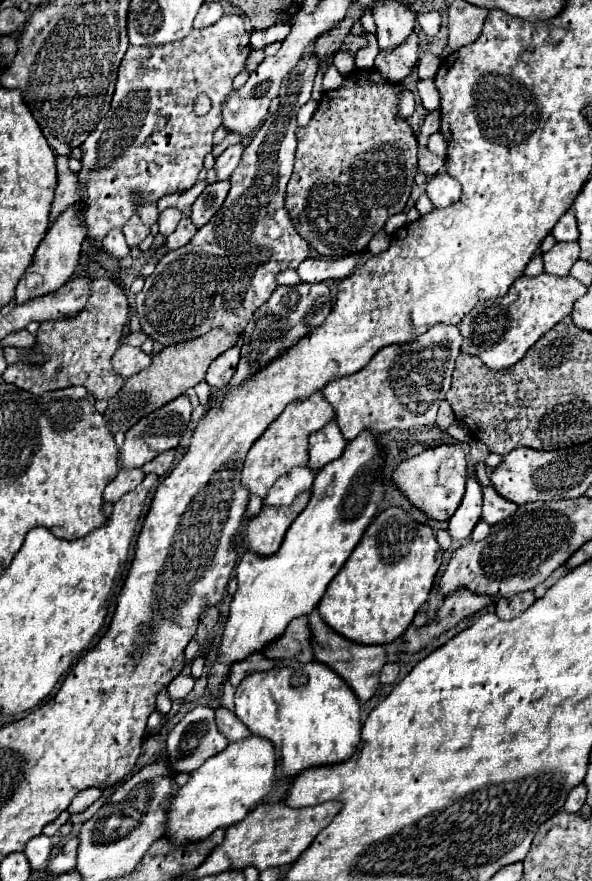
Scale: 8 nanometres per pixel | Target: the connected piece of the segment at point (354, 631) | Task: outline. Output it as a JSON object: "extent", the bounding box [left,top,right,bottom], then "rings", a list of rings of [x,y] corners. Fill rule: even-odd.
{"extent":[318,506,442,644],"rings":[[[400,506],[380,512],[342,570],[328,584],[318,612],[338,634],[358,644],[390,644],[410,626],[418,608],[428,600],[442,564],[434,530],[412,518]]]}

